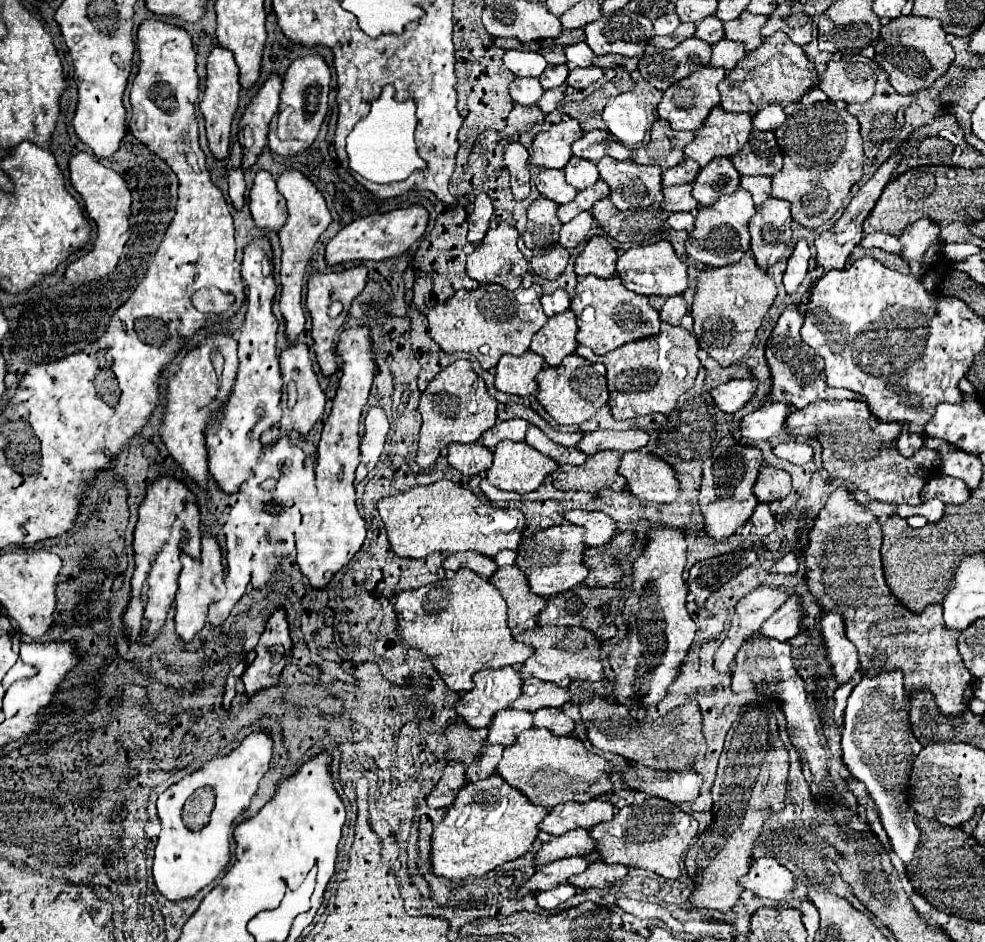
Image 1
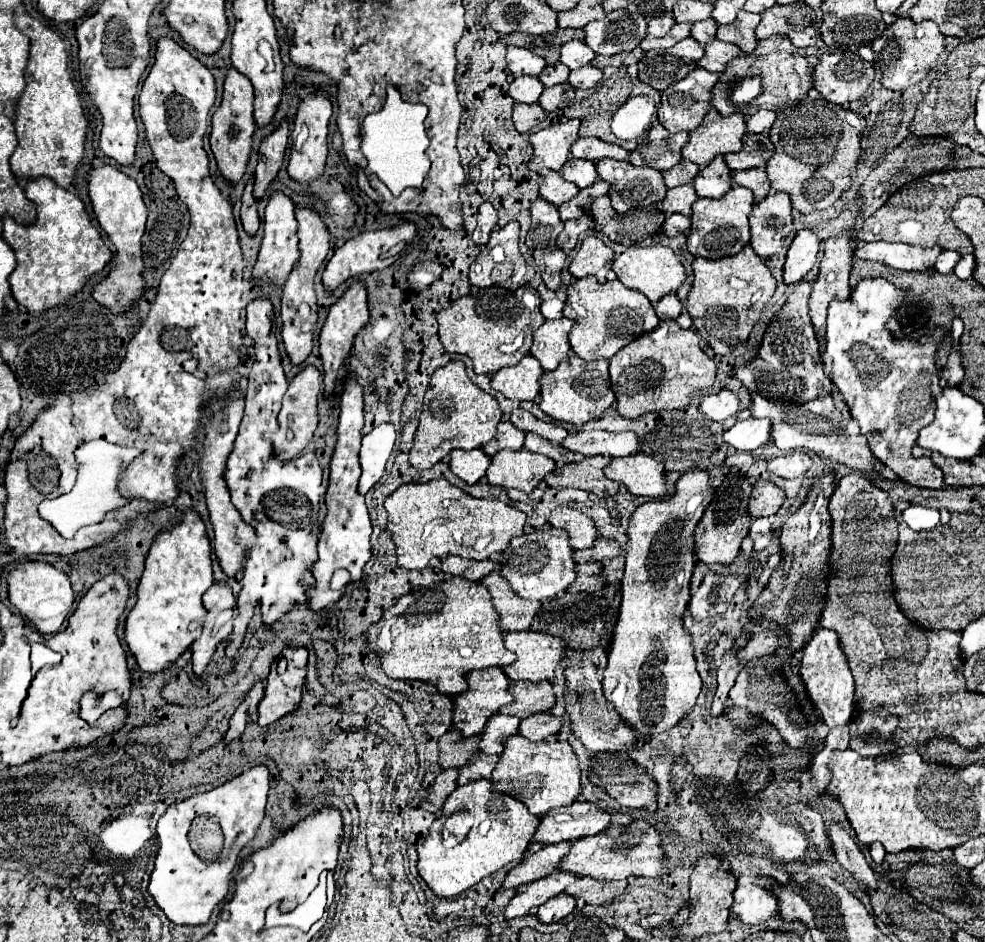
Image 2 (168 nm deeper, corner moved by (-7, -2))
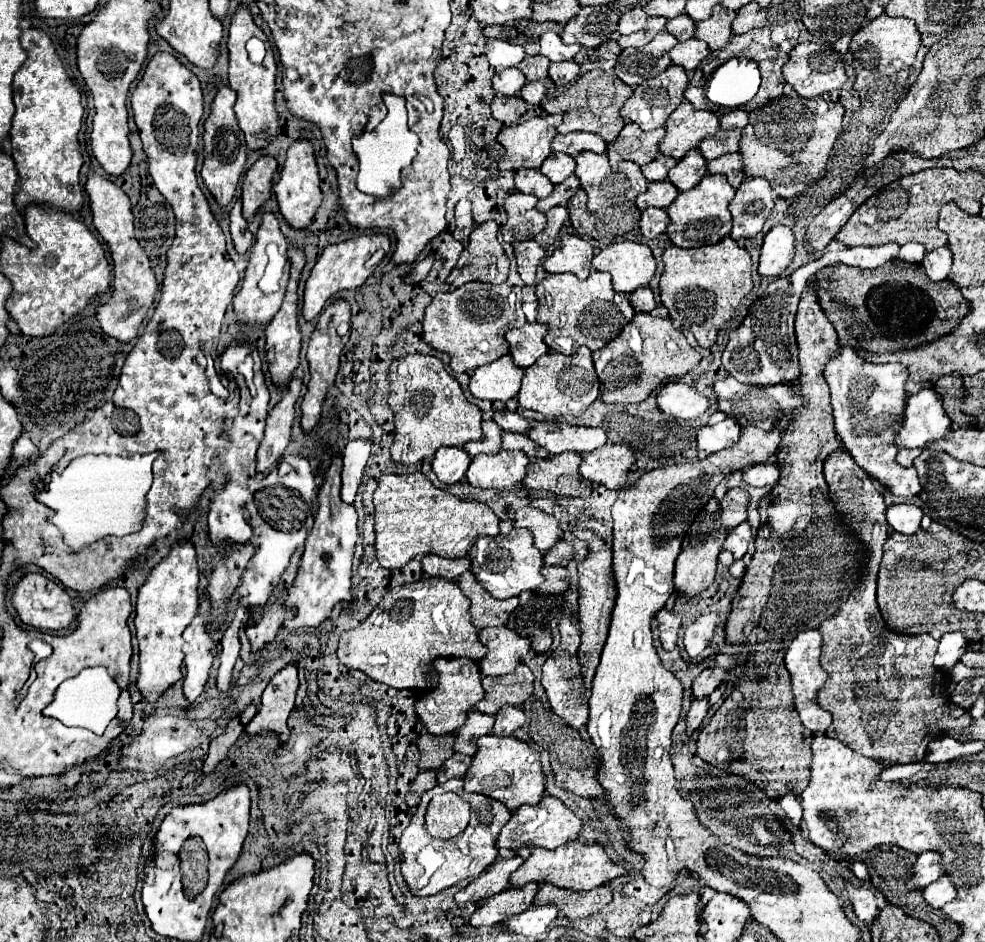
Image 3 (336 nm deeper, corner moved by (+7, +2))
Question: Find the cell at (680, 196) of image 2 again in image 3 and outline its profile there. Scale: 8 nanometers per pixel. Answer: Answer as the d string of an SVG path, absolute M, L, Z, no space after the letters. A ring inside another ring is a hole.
M660 181L660 183L650 183L648 191L642 193L636 199L636 205L640 209L648 209L648 207L660 207L666 209L678 195L680 191L670 183L670 181Z

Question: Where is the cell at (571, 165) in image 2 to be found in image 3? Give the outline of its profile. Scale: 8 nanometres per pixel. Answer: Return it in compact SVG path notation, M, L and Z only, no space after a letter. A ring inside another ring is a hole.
M550 153L548 159L546 159L546 161L542 163L542 167L540 167L540 171L542 171L554 185L566 181L566 179L574 173L574 169L576 169L576 163L574 163L574 159L572 159L570 155L566 155L566 153Z

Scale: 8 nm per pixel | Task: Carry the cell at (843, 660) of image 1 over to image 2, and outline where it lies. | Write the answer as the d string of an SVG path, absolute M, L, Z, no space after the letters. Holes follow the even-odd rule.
M818 629L810 637L808 645L804 647L804 655L800 663L800 677L804 679L804 685L812 703L822 713L822 721L830 729L850 721L852 699L854 699L854 677L848 669L846 657L842 655L842 649L838 649L838 635L834 635L834 631Z

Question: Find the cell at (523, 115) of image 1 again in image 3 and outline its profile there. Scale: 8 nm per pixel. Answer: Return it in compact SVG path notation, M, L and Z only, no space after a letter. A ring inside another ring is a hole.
M498 93L492 101L492 117L504 125L518 123L526 111L526 101L522 97L504 97Z

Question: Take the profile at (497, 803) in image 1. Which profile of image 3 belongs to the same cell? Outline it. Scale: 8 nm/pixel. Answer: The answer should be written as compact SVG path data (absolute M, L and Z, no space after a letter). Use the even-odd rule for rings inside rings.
M450 779L444 785L436 785L434 789L426 791L422 795L422 801L420 801L416 813L412 815L410 825L404 829L400 843L398 843L400 855L402 855L400 869L402 869L402 877L404 877L410 893L416 897L436 895L436 893L444 891L446 887L452 887L464 879L474 879L476 875L480 875L498 857L496 839L510 817L512 817L512 811L508 811L508 807L504 807L504 803L498 803L496 799L488 799L486 795L480 795L480 793L466 793L462 779ZM436 791L452 791L452 793L460 795L464 801L468 801L470 809L472 809L472 817L470 817L470 823L464 829L464 833L460 833L458 837L448 839L448 841L430 837L430 833L424 827L426 805Z

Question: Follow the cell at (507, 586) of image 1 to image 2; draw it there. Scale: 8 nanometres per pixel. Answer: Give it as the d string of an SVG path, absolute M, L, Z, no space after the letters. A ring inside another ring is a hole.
M498 571L488 573L482 579L482 585L492 595L492 605L500 615L498 625L500 625L500 629L504 633L508 633L508 631L524 631L524 629L530 627L532 617L538 613L538 609L542 605L540 601L518 599L518 595L514 595L510 591L510 585L500 577Z

